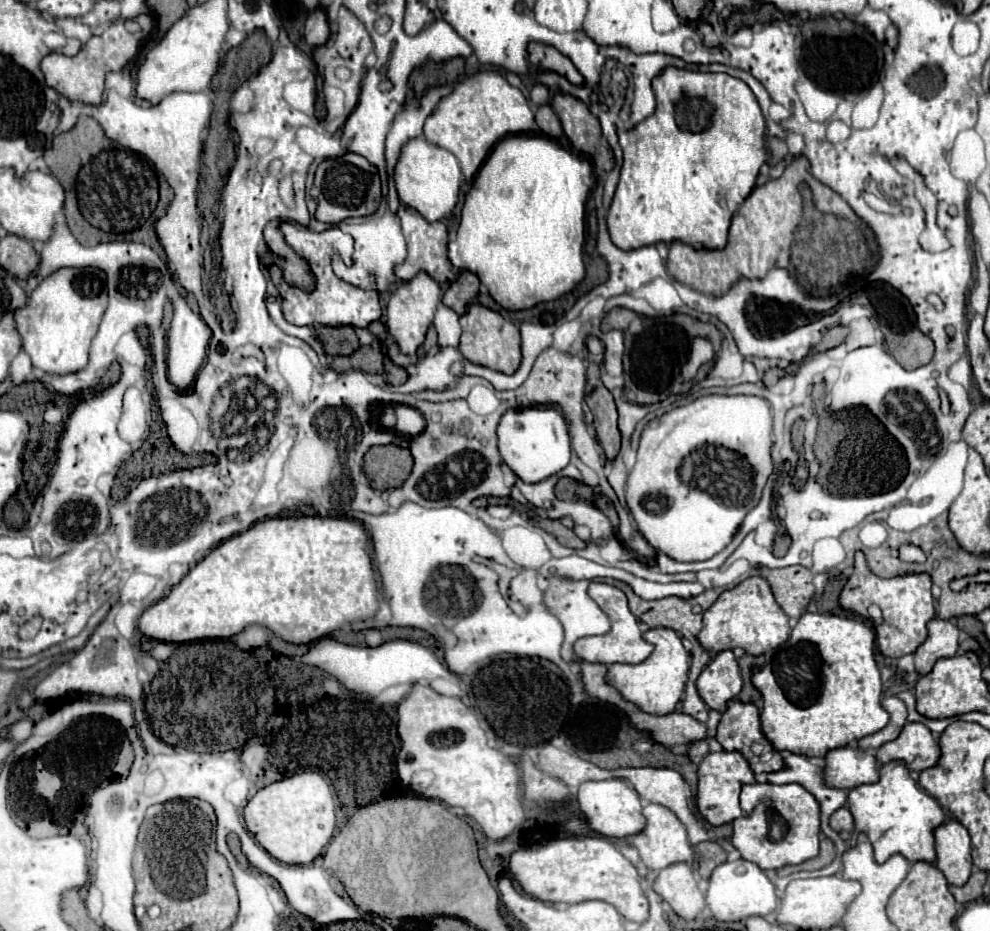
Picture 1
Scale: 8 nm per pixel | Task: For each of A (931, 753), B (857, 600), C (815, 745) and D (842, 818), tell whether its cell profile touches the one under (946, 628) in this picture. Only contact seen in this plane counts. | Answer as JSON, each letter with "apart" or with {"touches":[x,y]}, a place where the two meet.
{"A":"apart","B":{"touches":[926,634]},"C":"apart","D":"apart"}

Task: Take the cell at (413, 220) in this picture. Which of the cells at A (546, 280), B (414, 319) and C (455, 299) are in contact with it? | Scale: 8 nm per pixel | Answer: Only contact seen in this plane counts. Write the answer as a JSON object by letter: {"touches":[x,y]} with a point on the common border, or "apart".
{"A":{"touches":[448,256]},"B":{"touches":[426,273]},"C":{"touches":[452,281]}}

